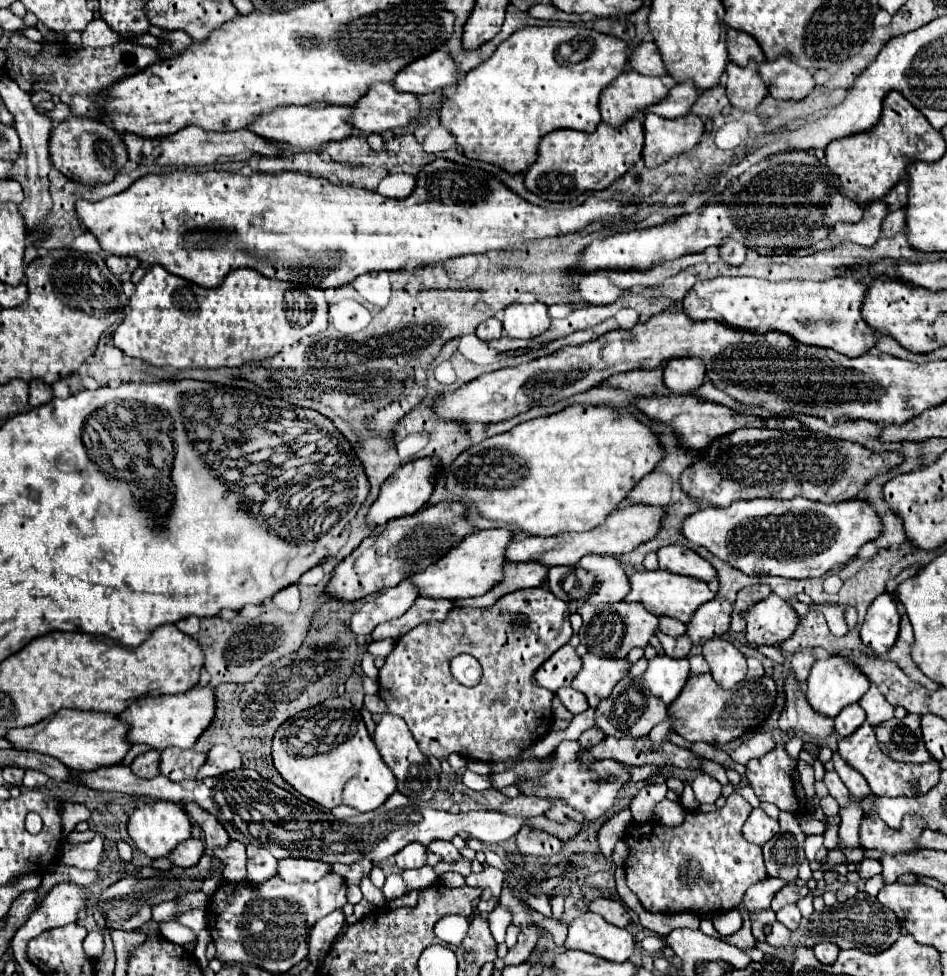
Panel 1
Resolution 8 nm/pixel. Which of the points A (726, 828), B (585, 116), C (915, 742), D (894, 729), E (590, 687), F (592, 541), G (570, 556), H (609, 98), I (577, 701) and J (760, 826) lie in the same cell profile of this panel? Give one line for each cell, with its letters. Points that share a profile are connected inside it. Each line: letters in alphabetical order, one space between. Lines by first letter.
A
B
C D
E
F G
H
I
J

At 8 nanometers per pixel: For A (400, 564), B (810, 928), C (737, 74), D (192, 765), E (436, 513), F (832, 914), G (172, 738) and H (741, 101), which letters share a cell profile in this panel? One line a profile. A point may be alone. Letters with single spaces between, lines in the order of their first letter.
A E
B F
C H
D
G

